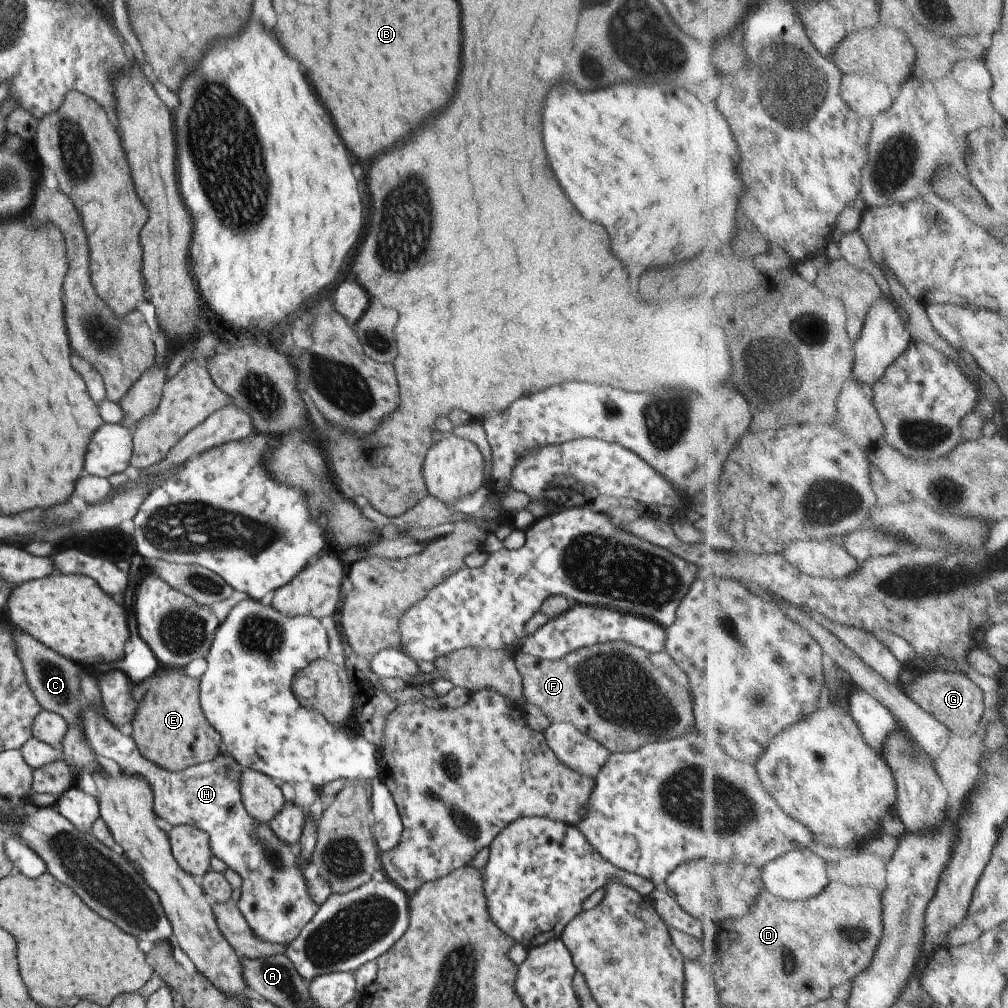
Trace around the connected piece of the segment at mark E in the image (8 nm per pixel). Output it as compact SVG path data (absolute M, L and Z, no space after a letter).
M160 667L156 684L137 700L136 716L129 727L140 754L164 770L181 771L211 761L220 754L223 740L202 712L200 679L186 675L182 668Z

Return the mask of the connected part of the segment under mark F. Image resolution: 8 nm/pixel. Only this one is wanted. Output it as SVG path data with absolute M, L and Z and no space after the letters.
M622 640L606 642L568 652L560 659L542 659L518 652L515 664L522 677L522 694L536 704L550 724L572 724L580 732L600 742L611 753L636 752L642 745L693 734L696 718L689 687L676 684L665 672L654 666L644 648L636 648Z

